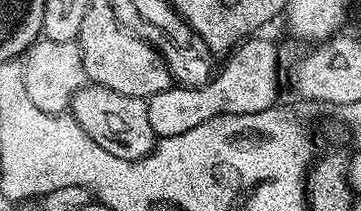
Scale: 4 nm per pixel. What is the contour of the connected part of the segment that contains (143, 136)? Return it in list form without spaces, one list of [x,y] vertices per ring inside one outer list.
[[[85,85],[72,99],[70,115],[91,139],[106,149],[106,153],[114,153],[114,157],[138,160],[156,148],[158,136],[150,123],[148,104],[138,97],[126,97],[126,93],[114,93],[114,89]]]

